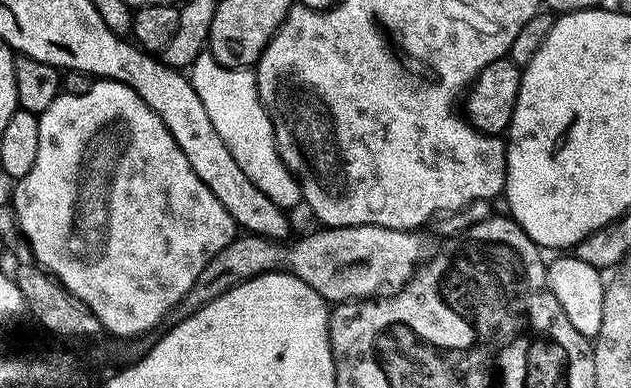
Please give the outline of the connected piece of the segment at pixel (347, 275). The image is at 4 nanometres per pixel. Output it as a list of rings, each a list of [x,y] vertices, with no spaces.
[[[323,226],[318,230],[320,232],[311,232],[308,236],[301,237],[300,240],[292,239],[290,242],[267,240],[264,236],[250,234],[236,235],[235,239],[229,242],[229,246],[225,246],[225,250],[221,250],[221,254],[217,254],[217,258],[213,258],[213,262],[209,262],[209,266],[205,266],[205,270],[201,270],[201,274],[197,274],[197,282],[193,282],[193,286],[185,294],[185,298],[181,298],[178,306],[171,311],[170,319],[178,322],[184,320],[186,316],[192,316],[197,310],[201,310],[201,306],[213,302],[213,298],[221,298],[221,294],[225,294],[233,286],[254,276],[260,276],[262,272],[281,271],[293,274],[297,278],[301,278],[301,282],[305,282],[305,286],[313,286],[313,290],[317,290],[317,294],[321,294],[321,298],[328,302],[375,298],[384,290],[402,288],[411,279],[416,268],[433,252],[430,242],[422,236],[424,233],[419,230],[402,232],[385,226],[341,226],[340,228]]]

